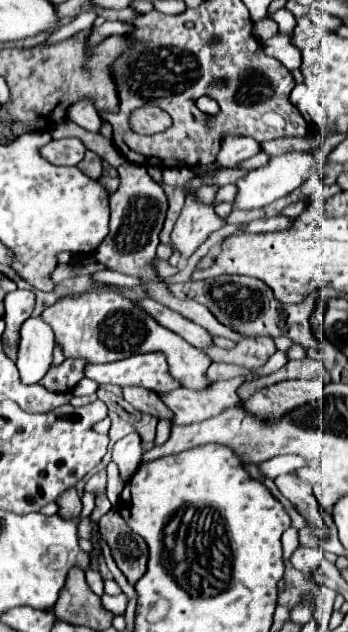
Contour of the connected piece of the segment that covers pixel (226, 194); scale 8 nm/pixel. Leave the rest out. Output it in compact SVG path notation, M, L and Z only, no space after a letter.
M227 184L227 186L221 186L215 194L215 200L213 200L212 205L214 207L221 202L231 202L233 200L233 184Z

